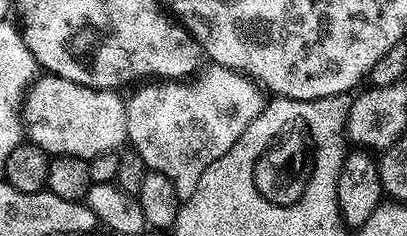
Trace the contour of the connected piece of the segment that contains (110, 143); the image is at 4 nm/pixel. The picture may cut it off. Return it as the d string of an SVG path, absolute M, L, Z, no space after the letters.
M44 73L31 83L21 107L21 121L25 127L26 137L34 146L40 146L45 153L52 156L64 154L90 160L99 154L118 151L127 142L125 102L122 97L119 99L119 96L113 90L94 90L77 84L73 80L65 80L58 78L55 74Z

